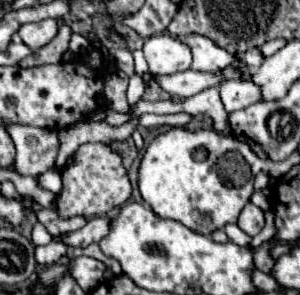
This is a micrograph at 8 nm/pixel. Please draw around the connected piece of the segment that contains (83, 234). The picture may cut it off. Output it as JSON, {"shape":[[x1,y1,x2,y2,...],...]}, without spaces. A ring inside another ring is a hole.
{"shape":[[92,218,86,222,86,226,82,226,80,230,76,232,68,232,68,234,62,234,60,240,66,244,66,246,82,246,86,248,88,244,92,242,100,242,110,230,110,220,108,218]]}

